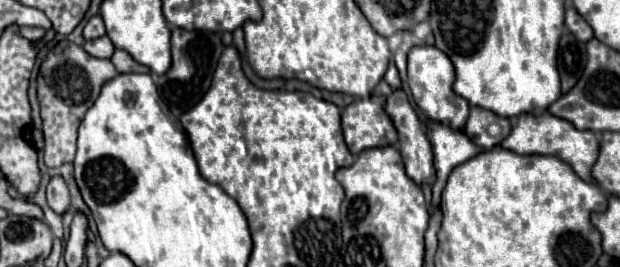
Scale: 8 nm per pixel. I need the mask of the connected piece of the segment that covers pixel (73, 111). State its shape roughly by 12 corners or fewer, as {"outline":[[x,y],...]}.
{"outline":[[69,40],[45,56],[37,100],[49,168],[73,162],[79,124],[117,70]]}

